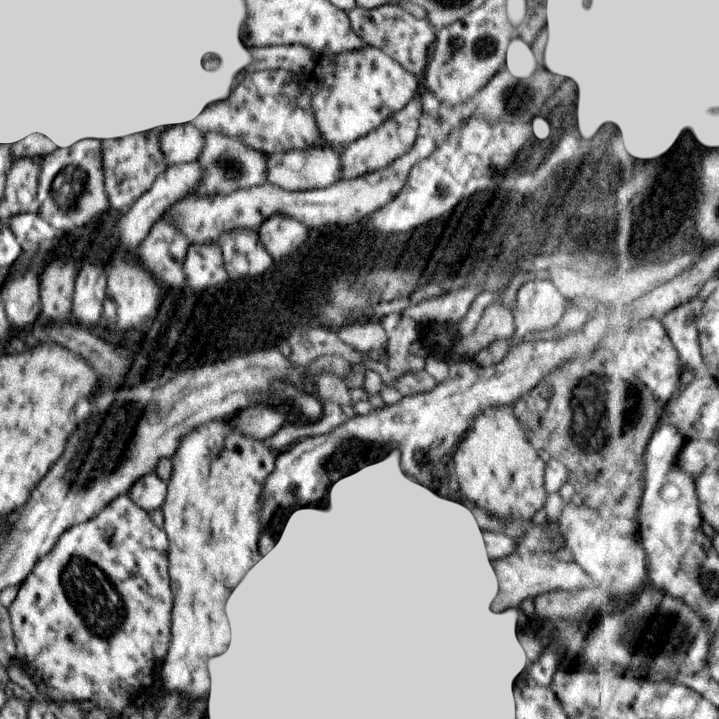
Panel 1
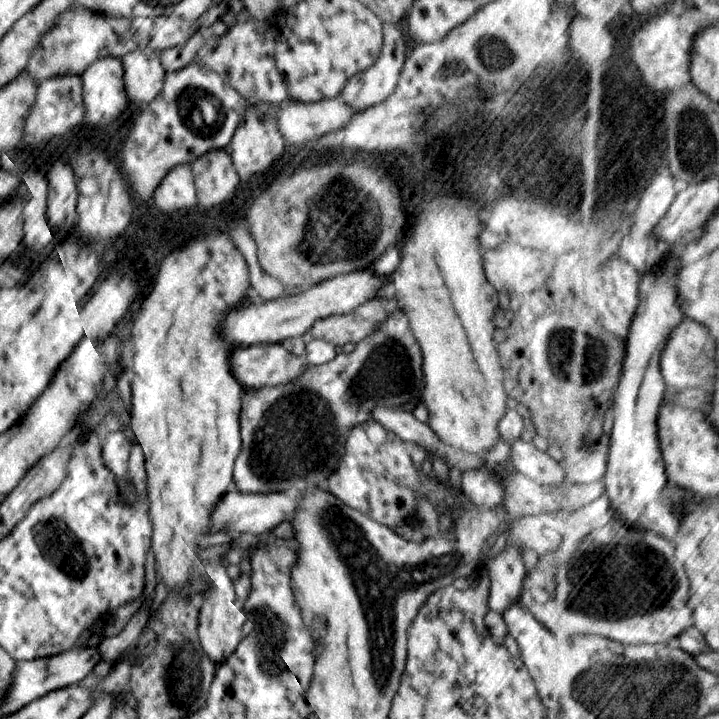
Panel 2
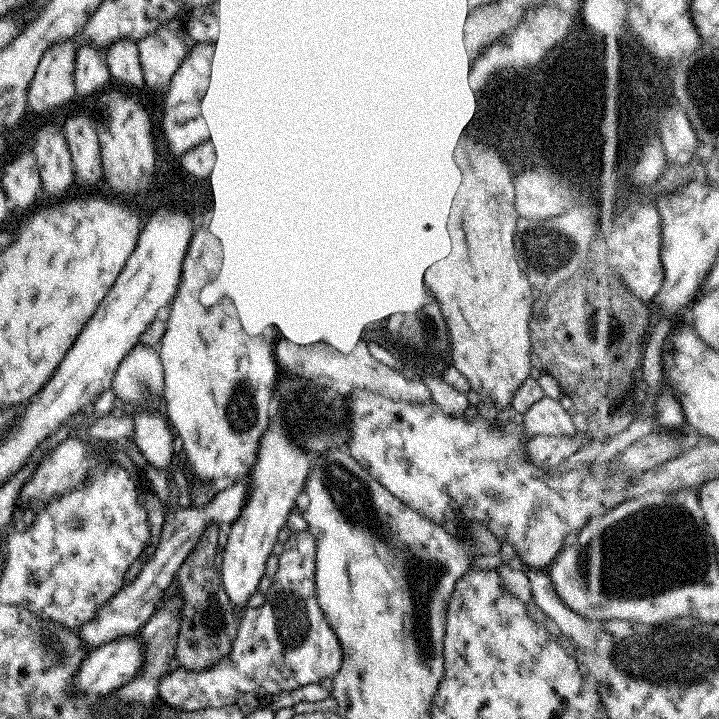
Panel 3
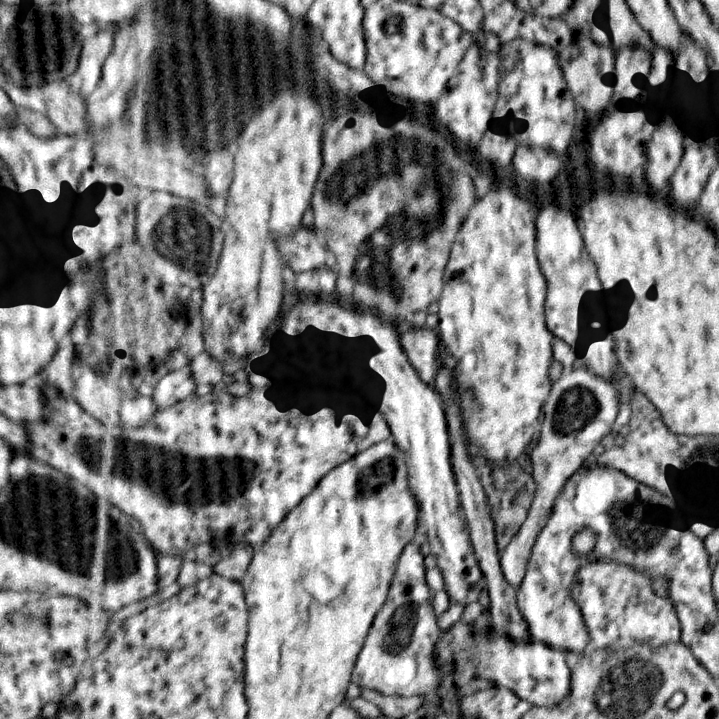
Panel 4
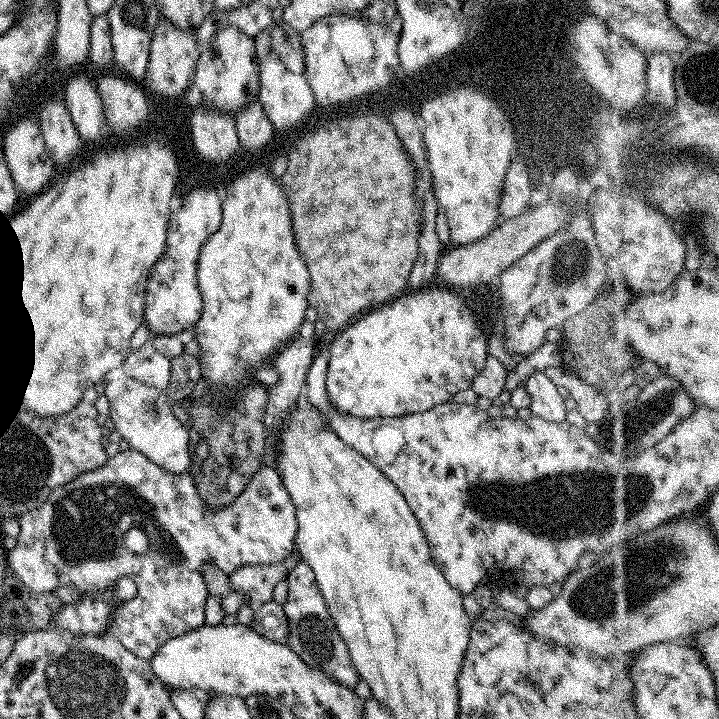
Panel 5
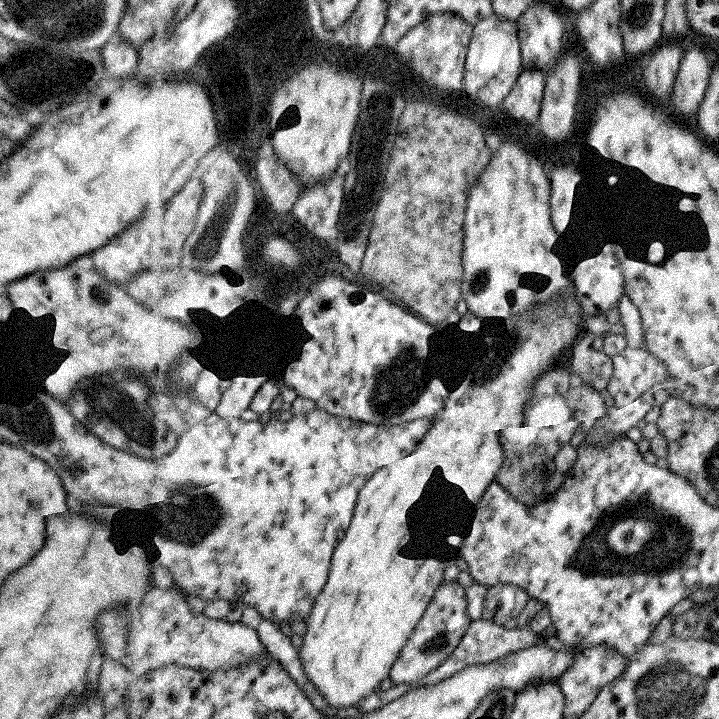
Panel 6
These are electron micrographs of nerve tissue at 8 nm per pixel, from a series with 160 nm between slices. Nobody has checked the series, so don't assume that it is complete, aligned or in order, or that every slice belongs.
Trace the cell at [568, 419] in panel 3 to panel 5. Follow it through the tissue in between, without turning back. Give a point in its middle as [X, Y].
[546, 402]

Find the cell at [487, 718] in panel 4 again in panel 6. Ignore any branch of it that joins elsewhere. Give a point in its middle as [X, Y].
[598, 665]

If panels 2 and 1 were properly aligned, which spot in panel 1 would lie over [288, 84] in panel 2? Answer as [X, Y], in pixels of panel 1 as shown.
[322, 139]

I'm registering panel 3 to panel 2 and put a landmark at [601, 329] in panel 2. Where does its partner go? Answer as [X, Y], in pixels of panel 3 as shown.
[627, 301]

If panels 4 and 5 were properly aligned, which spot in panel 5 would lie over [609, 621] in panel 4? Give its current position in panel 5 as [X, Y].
[105, 617]

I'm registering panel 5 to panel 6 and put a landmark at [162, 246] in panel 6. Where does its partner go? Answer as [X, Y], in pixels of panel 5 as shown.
[614, 240]

